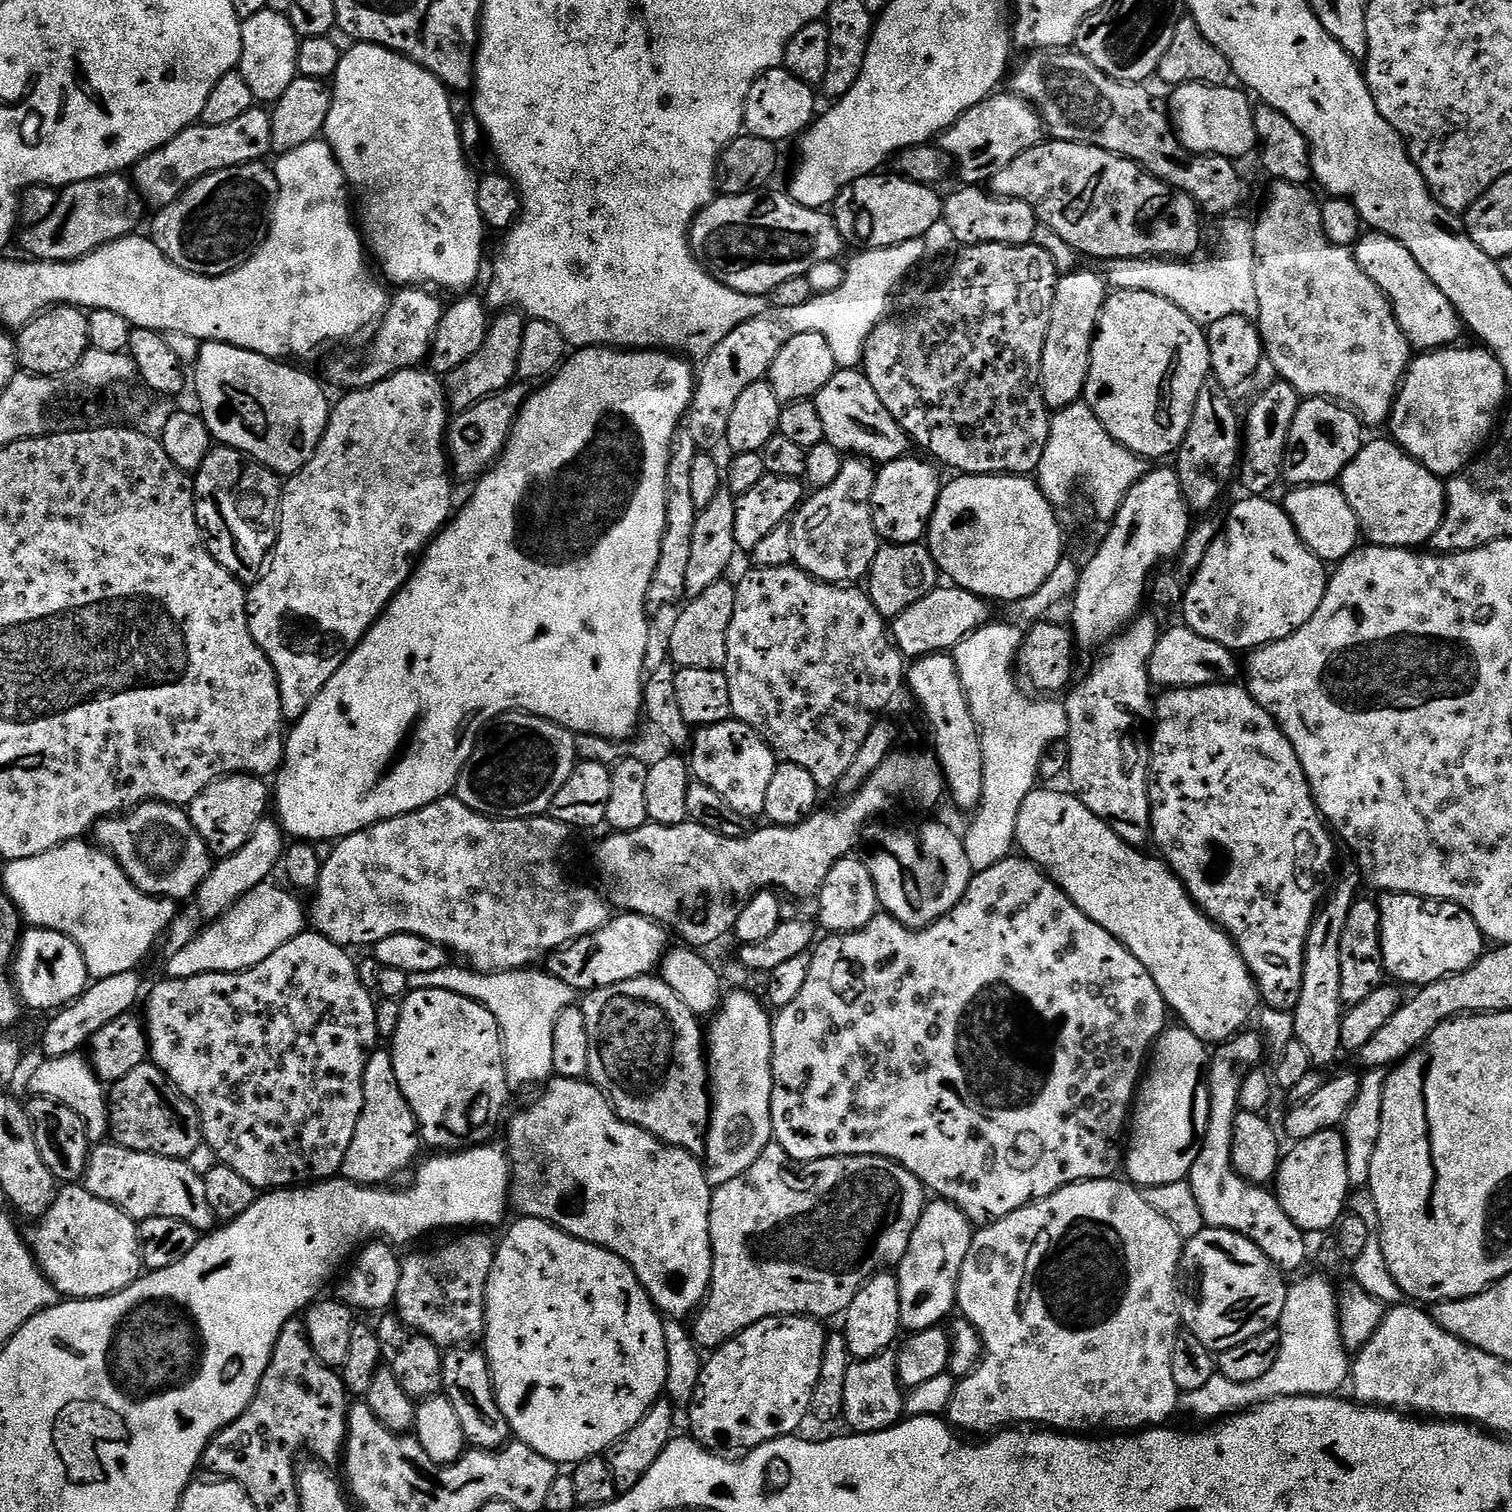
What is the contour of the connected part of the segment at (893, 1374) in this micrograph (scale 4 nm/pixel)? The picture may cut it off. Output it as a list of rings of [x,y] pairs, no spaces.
[[[879,1352],[865,1360],[853,1359],[850,1370],[846,1370],[846,1387],[842,1393],[843,1423],[848,1423],[853,1433],[867,1434],[890,1430],[905,1419],[904,1398],[906,1392],[898,1378],[896,1352]]]

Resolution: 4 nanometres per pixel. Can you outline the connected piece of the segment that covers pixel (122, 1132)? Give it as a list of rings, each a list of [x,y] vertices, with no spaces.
[[[146,1062],[111,1085],[108,1127],[115,1143],[131,1152],[149,1152],[175,1160],[187,1160],[204,1139],[200,1112],[188,1101],[157,1064]]]

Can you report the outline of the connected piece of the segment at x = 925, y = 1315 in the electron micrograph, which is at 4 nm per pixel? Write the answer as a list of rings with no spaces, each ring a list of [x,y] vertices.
[[[939,1198],[925,1203],[922,1218],[914,1226],[910,1246],[895,1273],[900,1299],[900,1327],[905,1333],[921,1332],[943,1325],[957,1307],[956,1287],[962,1262],[970,1250],[974,1225],[958,1206]]]

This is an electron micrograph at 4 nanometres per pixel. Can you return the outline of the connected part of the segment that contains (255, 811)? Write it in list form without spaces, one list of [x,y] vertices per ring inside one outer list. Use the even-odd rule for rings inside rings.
[[[247,774],[225,776],[224,779],[216,780],[210,786],[206,786],[206,790],[202,790],[202,794],[198,794],[198,798],[194,798],[194,802],[187,805],[188,816],[192,819],[193,826],[206,842],[206,846],[213,857],[223,858],[242,850],[242,846],[246,846],[248,839],[256,833],[258,822],[265,819],[267,812],[264,811],[267,808],[269,811],[270,808],[270,788],[269,785],[267,788],[264,784],[267,783],[258,776]]]

